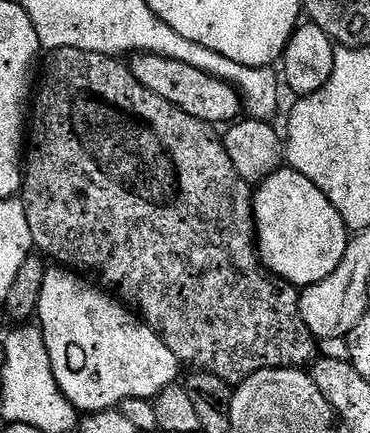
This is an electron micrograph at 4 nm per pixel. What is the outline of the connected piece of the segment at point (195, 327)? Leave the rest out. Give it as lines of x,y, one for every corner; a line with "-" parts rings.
68,47
55,49
47,57
50,58
42,69
42,78
39,81
37,78
36,92
32,97
34,114
31,117
29,114
28,117
28,148
24,153
20,194
20,200
26,209
30,234
34,240
33,248
37,252
39,249
40,252
47,253
54,260
51,262
87,279
93,279
123,305
136,311
137,316
145,321
146,326
166,344
168,351
172,351
172,355
176,355
176,359
183,366
198,365
194,367
216,375
227,383
247,381
249,377
256,375
256,371
265,369
302,369
309,366
316,357
316,352
314,353
316,338
308,331
300,315
299,290
289,281
275,277
264,268
256,244
254,193
251,182
240,179
240,175
236,175
232,167
232,159
228,159
228,151
222,146
221,140
210,141
210,149
206,149
206,165
202,165
202,173
178,173
178,169
174,169
174,165
170,165
170,161
162,157
162,149
154,149
154,141
150,141
150,133
146,133
146,145
142,145
142,129
134,129
130,121
122,121
122,117
114,117
110,109
102,109
102,105
94,105
92,51

